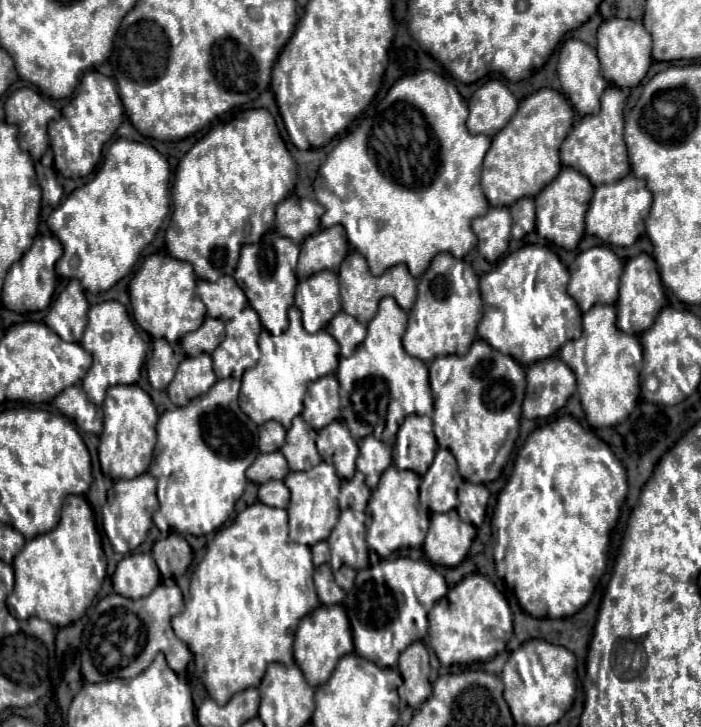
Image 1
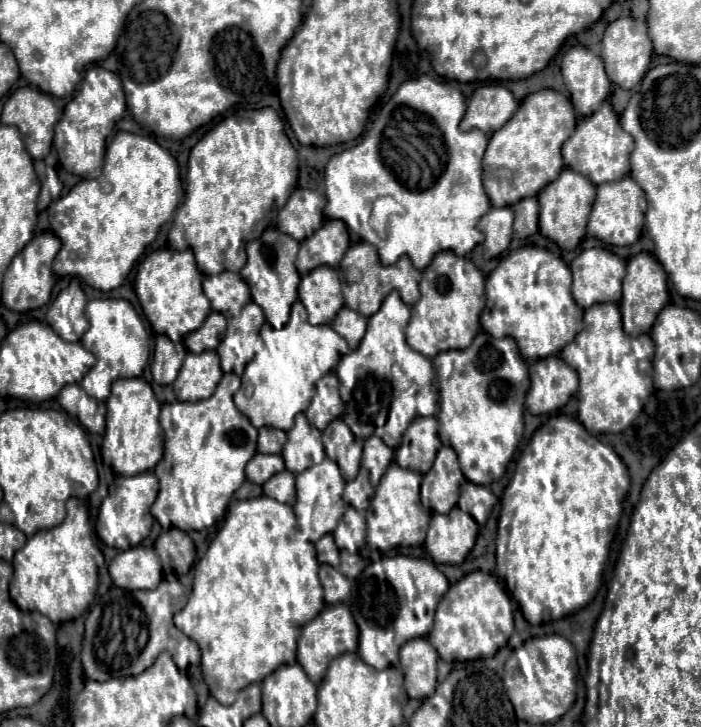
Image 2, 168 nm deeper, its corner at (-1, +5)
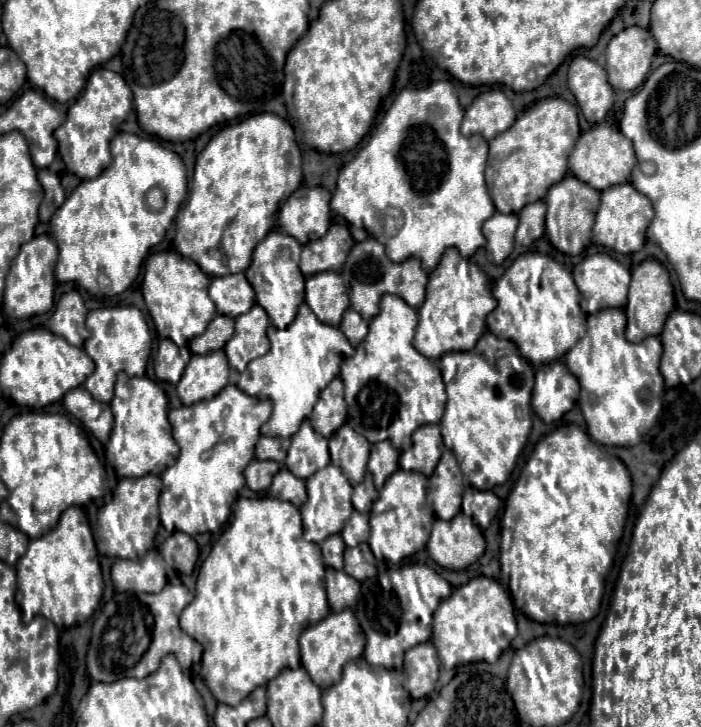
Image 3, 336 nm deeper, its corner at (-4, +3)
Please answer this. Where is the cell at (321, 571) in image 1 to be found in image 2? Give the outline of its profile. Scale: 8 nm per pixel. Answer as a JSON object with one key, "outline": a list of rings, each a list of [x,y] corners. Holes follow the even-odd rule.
{"outline":[[[321,565],[319,579],[321,579],[323,591],[325,591],[325,603],[327,605],[341,603],[349,597],[351,581],[345,575],[341,575],[337,569],[333,569],[331,565]]]}

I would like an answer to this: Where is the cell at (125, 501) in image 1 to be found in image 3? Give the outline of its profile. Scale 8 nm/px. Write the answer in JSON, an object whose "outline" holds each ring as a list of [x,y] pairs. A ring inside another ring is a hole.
{"outline":[[[144,475],[138,479],[122,479],[113,491],[112,501],[98,513],[94,541],[100,555],[142,559],[154,543],[158,531],[158,495],[162,491],[158,475]]]}

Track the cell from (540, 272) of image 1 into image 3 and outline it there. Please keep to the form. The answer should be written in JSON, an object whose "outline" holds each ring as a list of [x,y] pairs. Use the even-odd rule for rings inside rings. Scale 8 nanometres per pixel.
{"outline":[[[520,255],[496,281],[494,297],[498,305],[486,319],[490,333],[500,339],[512,339],[518,345],[520,355],[536,367],[560,361],[584,335],[586,315],[578,305],[580,293],[576,291],[574,279],[564,265],[548,255]]]}

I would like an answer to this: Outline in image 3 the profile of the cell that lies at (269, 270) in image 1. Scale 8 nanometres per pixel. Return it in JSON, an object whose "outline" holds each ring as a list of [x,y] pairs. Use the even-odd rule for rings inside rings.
{"outline":[[[274,229],[256,245],[252,265],[246,271],[246,277],[256,291],[256,303],[268,311],[272,325],[278,329],[284,329],[294,321],[298,307],[304,301],[304,277],[299,269],[301,251],[302,245],[292,239],[292,235]]]}

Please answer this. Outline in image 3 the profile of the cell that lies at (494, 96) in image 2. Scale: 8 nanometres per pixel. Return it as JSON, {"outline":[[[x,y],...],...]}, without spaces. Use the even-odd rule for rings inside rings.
{"outline":[[[500,89],[480,93],[464,113],[460,131],[464,135],[482,135],[486,141],[506,131],[516,121],[516,111]]]}

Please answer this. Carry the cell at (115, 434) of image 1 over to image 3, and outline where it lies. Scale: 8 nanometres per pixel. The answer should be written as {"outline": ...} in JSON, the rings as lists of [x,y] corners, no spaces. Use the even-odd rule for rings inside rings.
{"outline":[[[118,375],[116,393],[110,407],[114,413],[114,429],[105,446],[105,455],[118,477],[142,477],[148,473],[160,475],[176,463],[180,449],[168,423],[168,399],[158,383],[148,377]]]}

